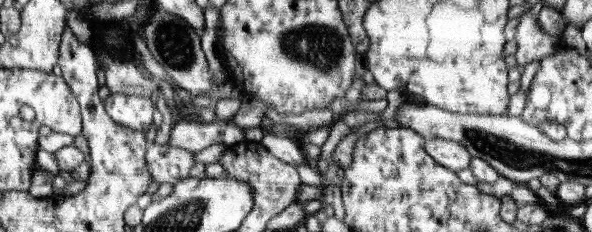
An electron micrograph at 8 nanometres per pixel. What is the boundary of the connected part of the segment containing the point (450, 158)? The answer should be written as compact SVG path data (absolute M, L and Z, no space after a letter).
M439 138L425 139L424 149L437 163L453 172L457 173L470 166L471 153L461 142Z

